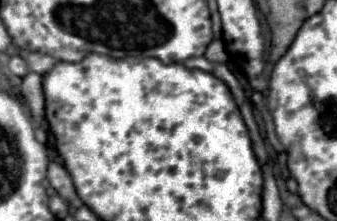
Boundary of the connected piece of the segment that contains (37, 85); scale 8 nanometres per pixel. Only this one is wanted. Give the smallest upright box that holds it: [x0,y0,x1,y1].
[21,72,45,118]

